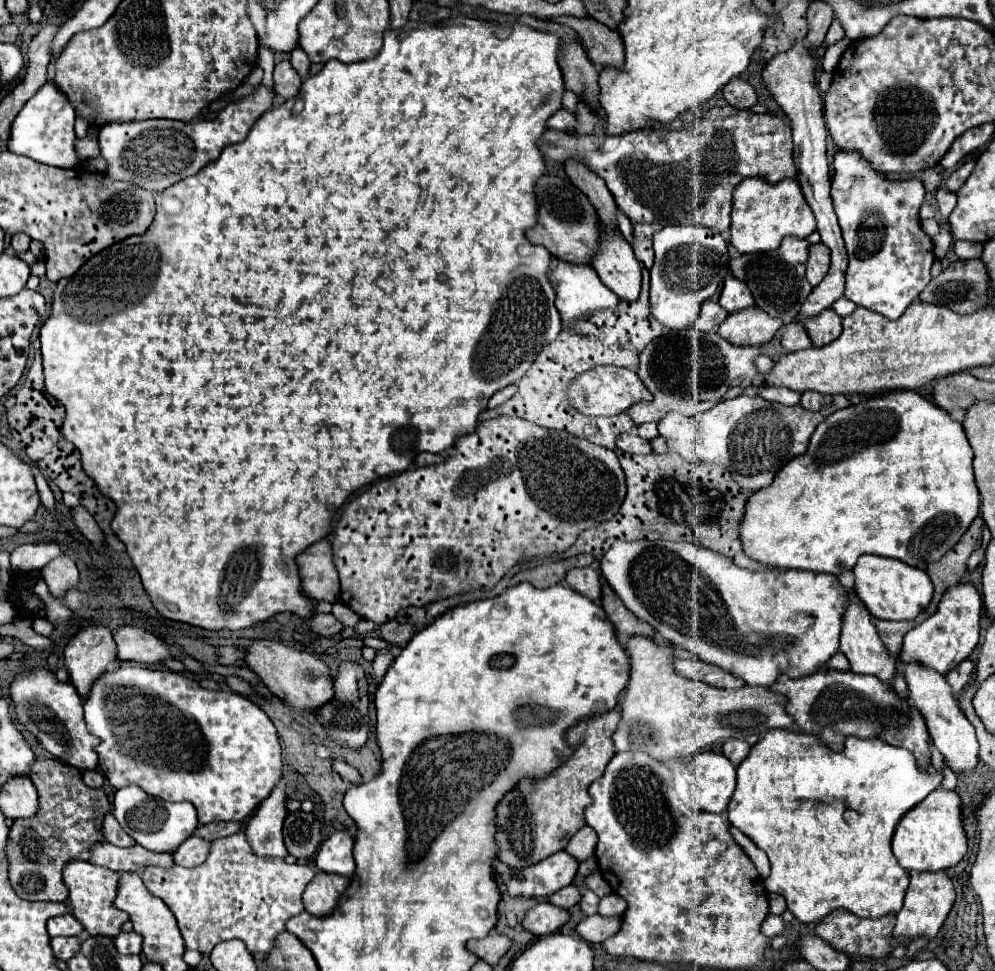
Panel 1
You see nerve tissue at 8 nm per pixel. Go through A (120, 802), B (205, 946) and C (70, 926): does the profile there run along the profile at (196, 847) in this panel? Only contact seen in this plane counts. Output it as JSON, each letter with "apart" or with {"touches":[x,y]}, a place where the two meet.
{"A":{"touches":[183,843]},"B":{"touches":[196,865]},"C":"apart"}

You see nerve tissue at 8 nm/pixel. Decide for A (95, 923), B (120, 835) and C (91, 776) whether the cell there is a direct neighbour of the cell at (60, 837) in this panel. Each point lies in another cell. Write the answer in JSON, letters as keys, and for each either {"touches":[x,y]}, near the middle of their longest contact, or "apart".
{"A":{"touches":[62,875]},"B":{"touches":[104,819]},"C":{"touches":[86,784]}}

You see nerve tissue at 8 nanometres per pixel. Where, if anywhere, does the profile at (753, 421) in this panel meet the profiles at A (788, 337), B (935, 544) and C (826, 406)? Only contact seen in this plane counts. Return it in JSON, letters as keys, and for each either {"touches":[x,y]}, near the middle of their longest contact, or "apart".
{"A":"apart","B":{"touches":[791,459]},"C":{"touches":[811,410]}}

